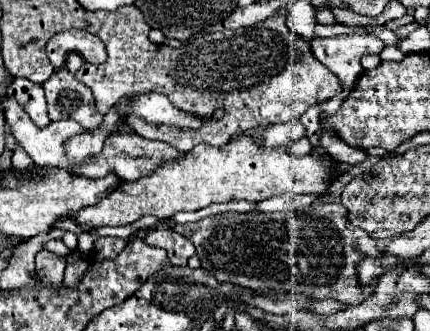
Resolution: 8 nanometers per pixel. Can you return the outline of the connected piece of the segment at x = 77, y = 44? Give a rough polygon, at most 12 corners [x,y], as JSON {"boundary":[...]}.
{"boundary":[[65,30],[51,38],[51,64],[69,52],[101,64],[105,44],[87,30]]}

